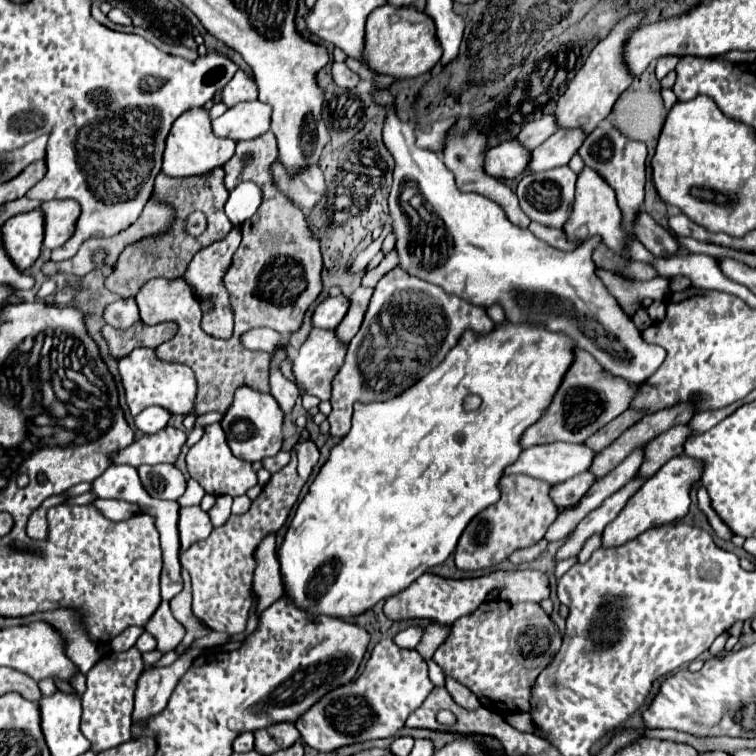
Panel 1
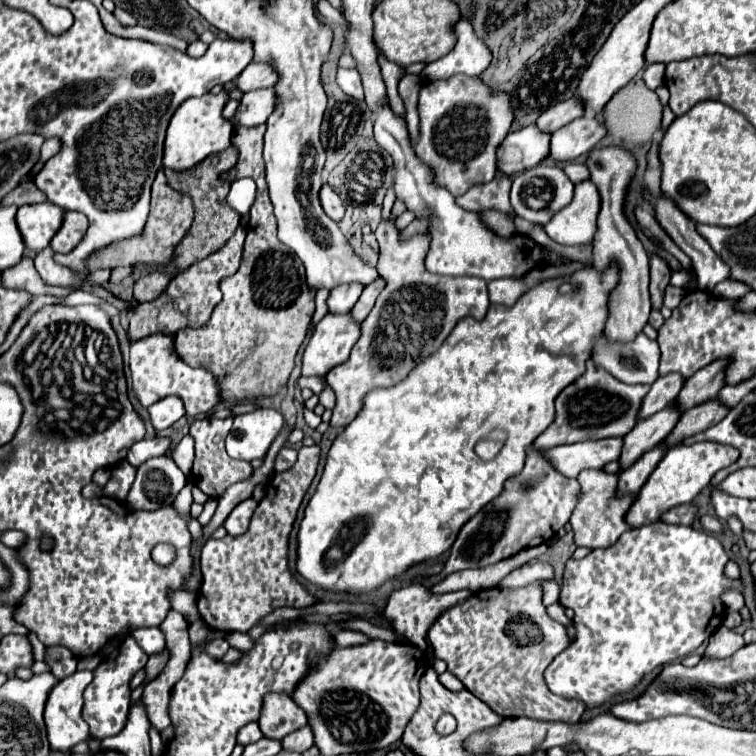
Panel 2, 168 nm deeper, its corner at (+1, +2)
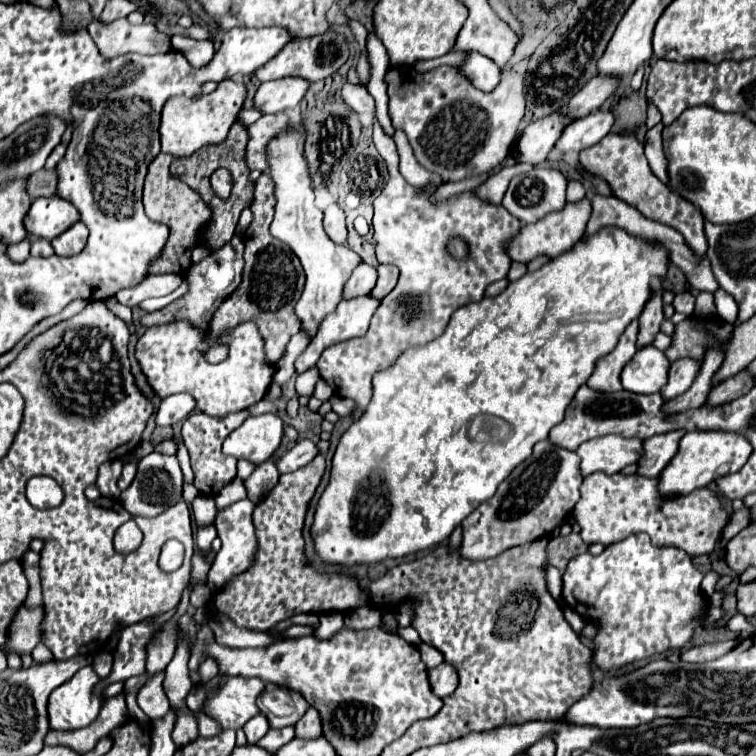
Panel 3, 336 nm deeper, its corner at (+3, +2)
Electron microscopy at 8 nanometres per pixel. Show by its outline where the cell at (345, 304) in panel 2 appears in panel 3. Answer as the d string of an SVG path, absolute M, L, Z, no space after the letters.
M360 263L352 277L348 279L346 287L344 287L344 297L346 299L352 299L352 297L360 297L360 295L368 295L374 285L376 285L376 279L378 279L378 273L376 273L376 267L368 265L368 263Z

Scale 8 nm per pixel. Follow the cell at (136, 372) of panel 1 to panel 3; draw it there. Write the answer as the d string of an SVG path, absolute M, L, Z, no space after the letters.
M174 321L164 325L150 327L136 345L136 359L148 377L152 389L164 399L174 393L190 393L196 399L196 407L208 415L220 417L232 411L248 409L250 405L258 403L270 383L276 367L268 363L264 353L264 339L258 333L254 323L240 323L240 327L224 329L216 343L224 343L230 349L230 355L220 361L218 365L210 365L204 359L208 347L212 347L212 339L208 339L208 331L204 327L196 327L188 321Z

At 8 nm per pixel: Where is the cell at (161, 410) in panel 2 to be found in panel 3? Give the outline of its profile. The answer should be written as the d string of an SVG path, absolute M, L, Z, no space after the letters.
M188 393L172 395L160 403L160 409L156 413L156 423L160 427L174 425L174 423L186 419L194 409L196 409L196 399L192 395L188 395Z

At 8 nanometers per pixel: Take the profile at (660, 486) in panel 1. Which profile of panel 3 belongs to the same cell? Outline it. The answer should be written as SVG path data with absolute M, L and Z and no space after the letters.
M688 431L680 441L678 453L668 463L668 467L662 471L658 491L662 497L688 495L694 489L706 487L708 483L716 481L722 475L740 471L742 465L748 461L750 453L752 453L752 445L740 433L732 433L732 431Z

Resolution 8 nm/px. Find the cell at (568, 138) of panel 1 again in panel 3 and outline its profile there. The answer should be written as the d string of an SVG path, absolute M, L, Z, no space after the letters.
M594 111L570 123L564 129L564 135L558 139L556 149L560 153L568 153L568 151L582 151L586 147L592 147L610 133L612 125L614 125L612 111Z

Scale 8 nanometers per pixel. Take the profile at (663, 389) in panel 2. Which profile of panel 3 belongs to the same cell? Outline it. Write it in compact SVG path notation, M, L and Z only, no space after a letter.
M676 359L668 373L668 385L664 387L664 399L674 399L682 395L696 379L702 363L698 359Z

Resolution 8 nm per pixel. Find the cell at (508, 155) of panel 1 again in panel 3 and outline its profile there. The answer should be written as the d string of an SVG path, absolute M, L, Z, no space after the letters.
M554 111L536 123L528 125L522 133L518 133L516 141L516 157L524 163L544 163L556 141L560 139L562 131L572 123L572 117Z

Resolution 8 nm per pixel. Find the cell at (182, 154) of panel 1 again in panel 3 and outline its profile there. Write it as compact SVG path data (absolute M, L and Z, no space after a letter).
M220 81L216 91L200 97L200 99L168 99L162 109L160 119L160 139L162 139L162 151L170 153L174 157L192 155L204 145L220 143L226 139L230 125L238 119L238 113L246 99L246 85L236 81Z

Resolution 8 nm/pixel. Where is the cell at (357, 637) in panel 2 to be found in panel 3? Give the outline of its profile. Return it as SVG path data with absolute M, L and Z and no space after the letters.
M324 613L324 615L320 615L320 627L318 627L316 635L318 635L320 639L328 639L328 637L332 637L340 627L342 627L342 613Z

